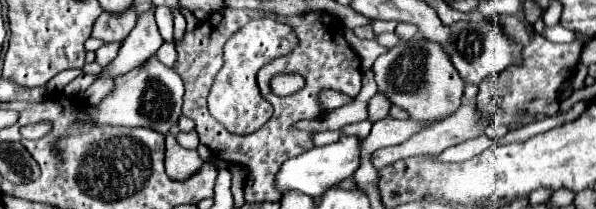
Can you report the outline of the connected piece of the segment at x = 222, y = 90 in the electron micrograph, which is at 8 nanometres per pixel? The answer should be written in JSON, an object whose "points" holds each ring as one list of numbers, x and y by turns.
{"points":[[252,20,224,45,224,66,208,96,210,114,232,134,252,134,272,118,272,106,260,96,256,74,272,58,287,55,298,44,294,30,276,20]]}

